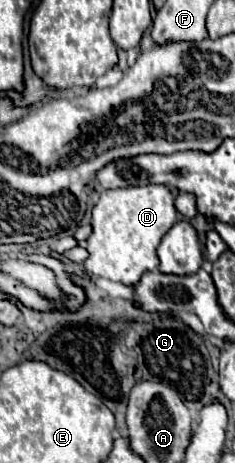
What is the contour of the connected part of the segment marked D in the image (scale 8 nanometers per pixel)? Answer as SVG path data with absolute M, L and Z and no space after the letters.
M147 184L101 192L101 200L93 208L93 232L87 238L89 258L83 264L85 272L135 286L147 270L159 268L157 246L175 222L177 210L167 186Z

